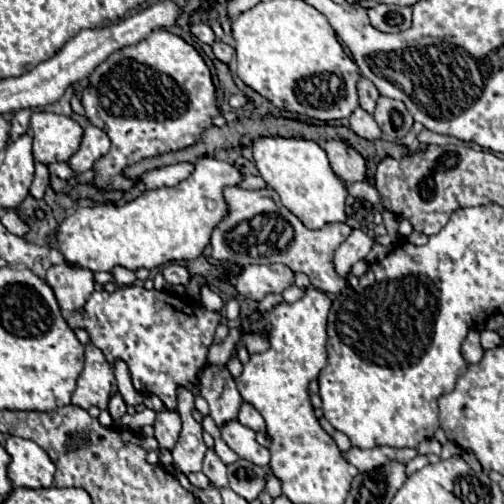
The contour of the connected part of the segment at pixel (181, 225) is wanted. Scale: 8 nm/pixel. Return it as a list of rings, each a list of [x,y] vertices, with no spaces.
[[[202,157],[194,165],[194,173],[174,187],[144,191],[122,207],[114,203],[78,207],[76,213],[66,217],[56,229],[58,251],[68,265],[94,273],[112,271],[118,265],[136,271],[140,267],[154,269],[170,261],[196,259],[210,243],[212,229],[224,217],[222,187],[238,185],[240,179],[242,175],[234,165]]]

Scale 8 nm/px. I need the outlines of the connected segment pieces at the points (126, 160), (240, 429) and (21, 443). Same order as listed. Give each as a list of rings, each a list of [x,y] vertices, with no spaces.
[[[156,29],[144,43],[136,47],[126,47],[124,51],[114,51],[104,63],[96,67],[90,75],[90,85],[82,93],[82,105],[86,109],[86,117],[92,125],[104,129],[112,141],[112,147],[106,155],[102,155],[96,165],[94,183],[102,189],[120,189],[126,191],[134,185],[132,179],[122,175],[126,165],[134,165],[144,157],[156,157],[166,151],[176,151],[190,147],[200,139],[200,135],[212,125],[212,119],[220,115],[216,109],[216,93],[208,65],[200,57],[200,53],[188,45],[182,37],[172,35],[166,29]]]
[[[232,419],[232,421],[226,421],[222,427],[220,427],[220,433],[222,433],[222,439],[226,441],[226,445],[242,459],[248,459],[260,467],[266,469],[268,476],[272,475],[270,469],[270,451],[264,449],[262,445],[256,443],[256,433],[242,425],[240,421]]]
[[[8,437],[4,447],[12,457],[12,463],[8,465],[8,475],[14,487],[52,487],[56,465],[44,449],[20,437]]]

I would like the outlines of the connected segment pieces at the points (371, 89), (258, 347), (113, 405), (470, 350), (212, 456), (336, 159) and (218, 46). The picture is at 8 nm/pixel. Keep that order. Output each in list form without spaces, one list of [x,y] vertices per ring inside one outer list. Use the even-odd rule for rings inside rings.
[[[362,77],[360,83],[358,83],[358,97],[360,97],[360,107],[372,115],[374,107],[376,107],[376,101],[380,97],[380,91],[376,89],[376,85]]]
[[[246,333],[240,337],[240,345],[246,345],[250,353],[260,353],[260,351],[266,351],[268,349],[268,341],[264,335],[258,335],[258,333]]]
[[[116,393],[116,395],[110,399],[108,411],[110,411],[110,415],[112,415],[114,421],[118,421],[122,415],[126,415],[126,403],[124,403],[124,399],[122,399],[120,393]]]
[[[468,331],[468,337],[462,343],[462,357],[466,363],[478,363],[484,355],[484,349],[480,345],[480,333]]]
[[[208,449],[208,451],[206,451],[202,473],[210,479],[210,483],[212,483],[214,487],[224,487],[224,485],[228,485],[226,465],[220,461],[220,457],[218,457],[212,449]]]
[[[334,139],[334,141],[326,141],[324,143],[324,151],[328,153],[330,165],[336,171],[336,175],[340,179],[344,179],[346,183],[354,183],[354,181],[370,181],[368,171],[366,171],[366,161],[364,157],[354,151],[352,147],[348,147],[346,143]]]
[[[216,41],[214,45],[212,45],[212,51],[214,51],[214,57],[218,59],[218,61],[222,61],[222,63],[230,63],[230,59],[232,59],[232,55],[234,55],[234,49],[230,47],[230,45],[226,45],[226,43],[222,43],[222,41]]]

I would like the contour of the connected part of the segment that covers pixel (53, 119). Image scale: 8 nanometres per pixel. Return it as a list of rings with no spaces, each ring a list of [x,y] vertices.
[[[38,111],[32,115],[30,131],[34,137],[34,159],[44,165],[68,161],[82,143],[82,127],[66,115]]]

